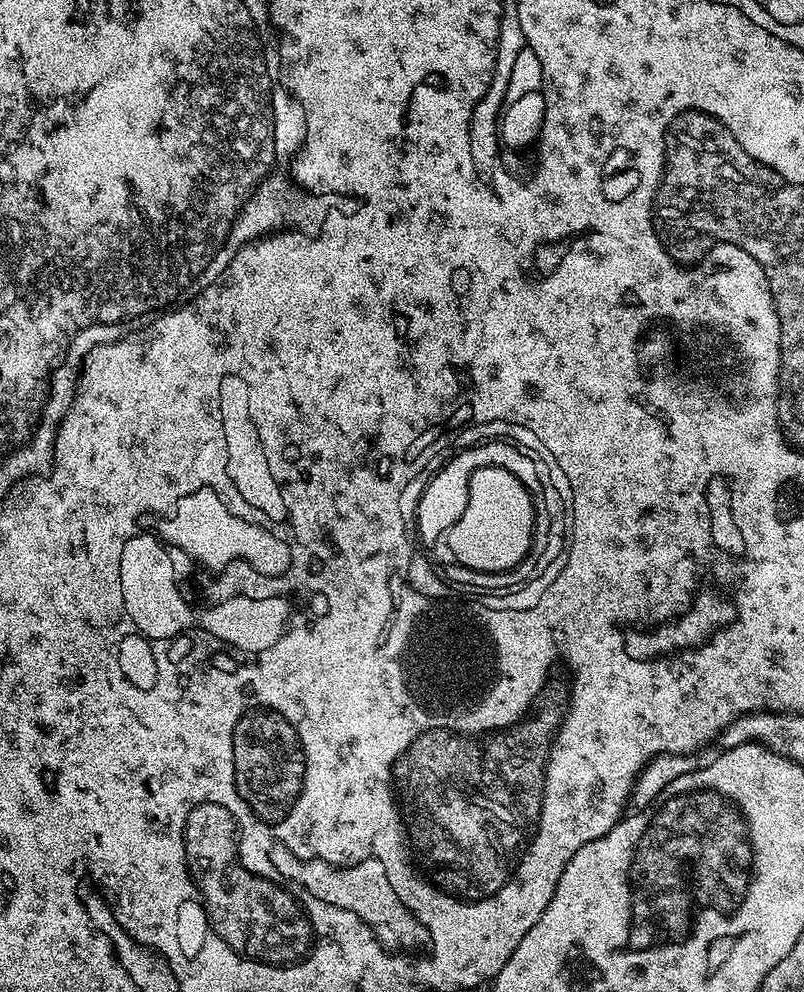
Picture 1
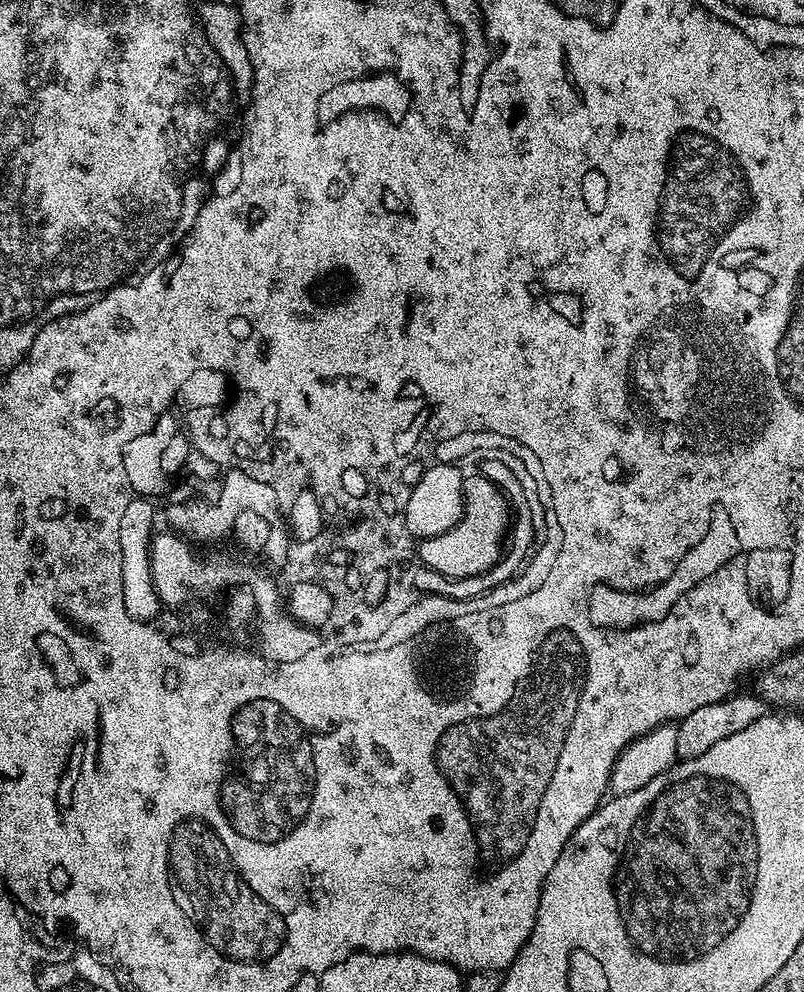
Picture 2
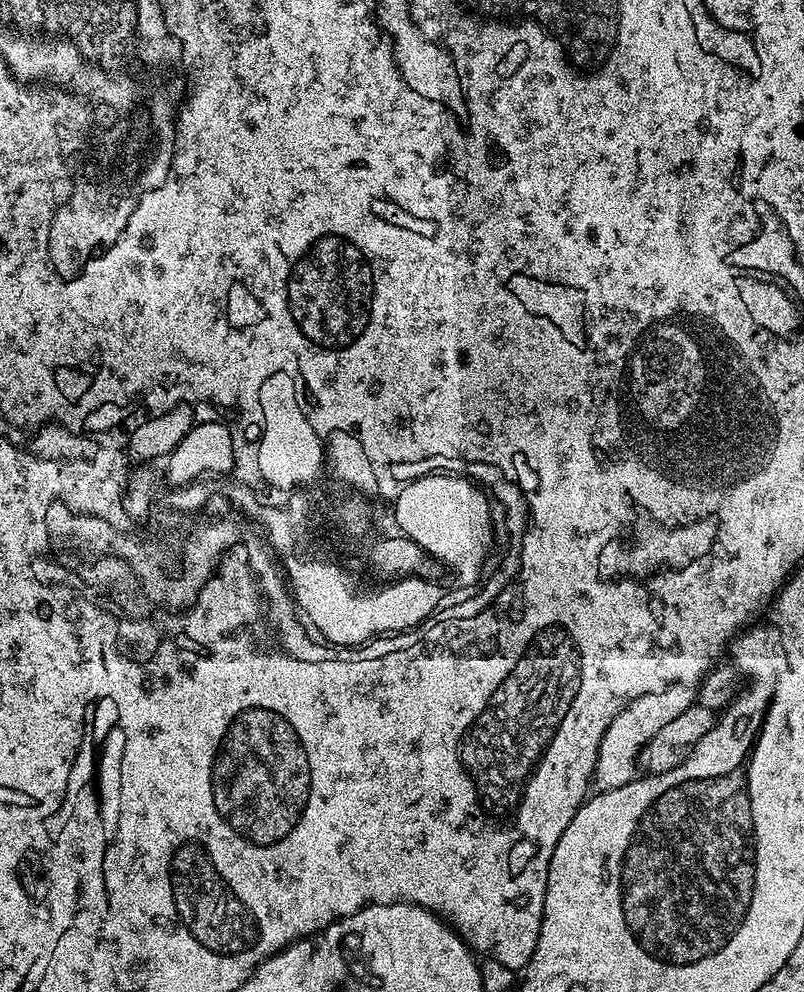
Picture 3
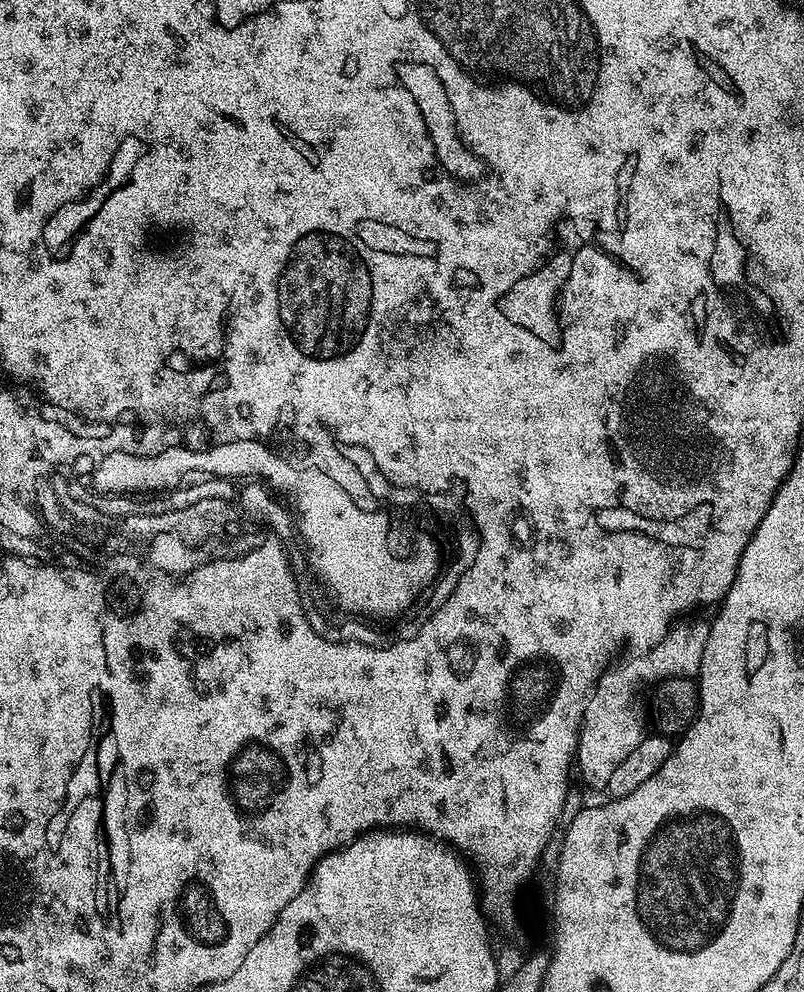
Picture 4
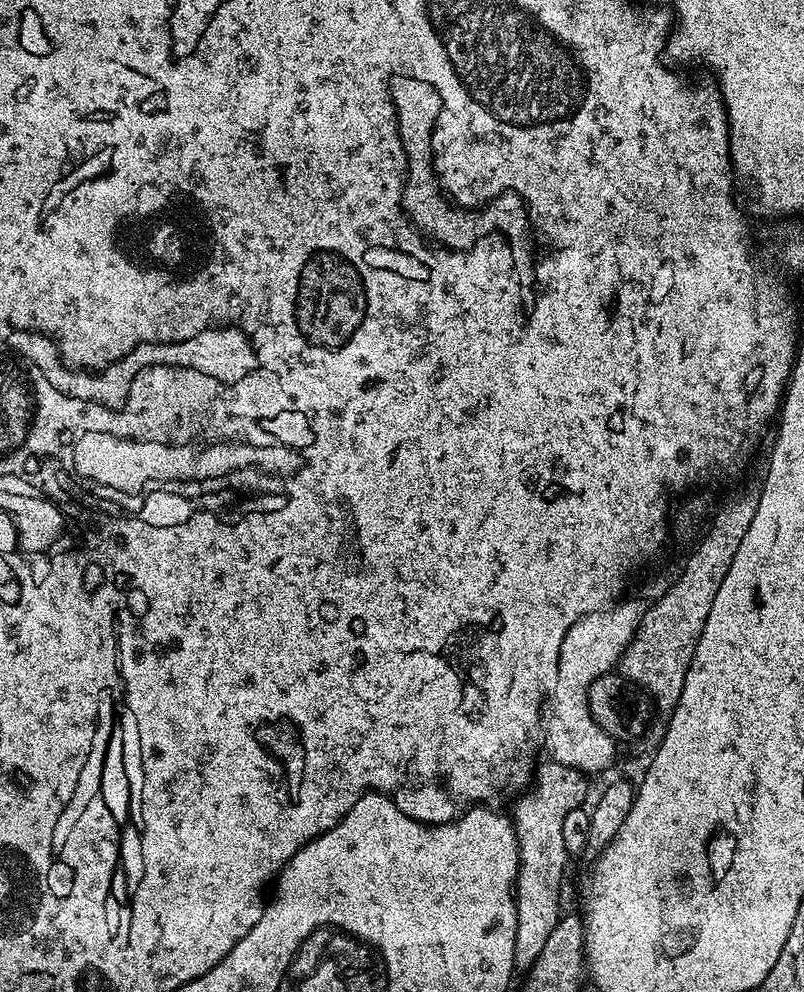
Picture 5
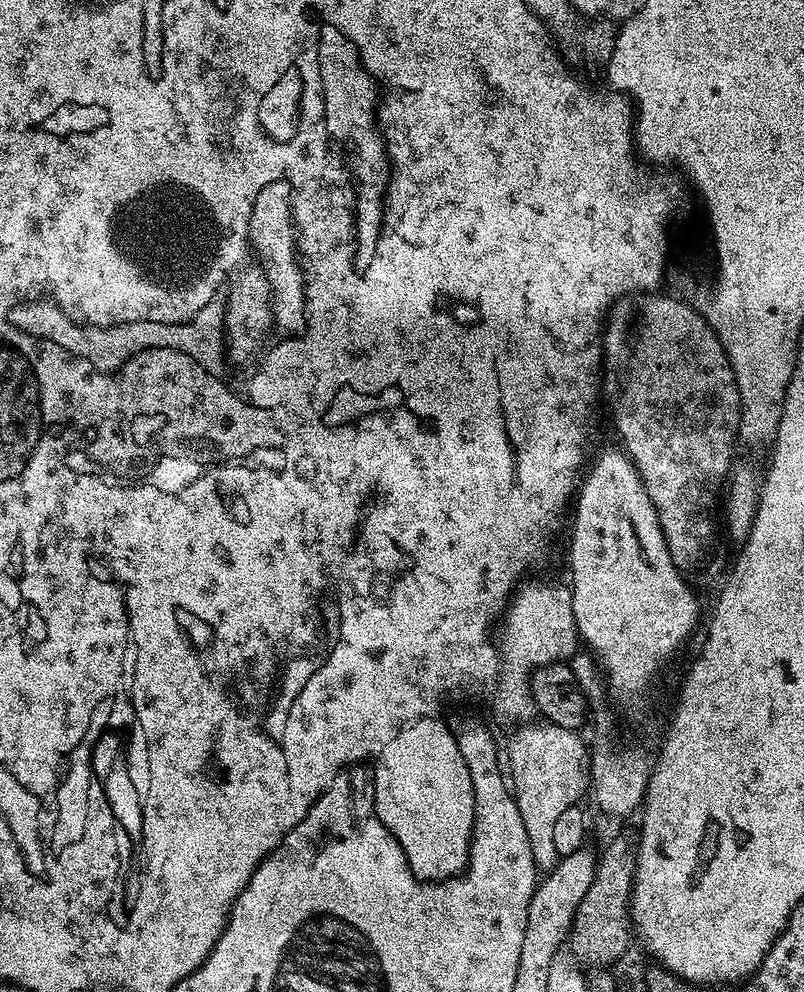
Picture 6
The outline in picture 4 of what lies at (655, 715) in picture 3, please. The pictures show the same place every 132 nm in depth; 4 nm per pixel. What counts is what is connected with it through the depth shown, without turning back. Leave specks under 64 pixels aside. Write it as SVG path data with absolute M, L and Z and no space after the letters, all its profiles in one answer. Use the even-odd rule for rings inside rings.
M692 620L689 624L680 622L675 625L665 636L663 642L656 645L651 650L641 651L639 654L628 654L624 661L613 663L611 666L601 672L600 677L596 679L596 685L588 693L588 701L584 704L584 716L580 719L580 737L576 743L576 768L583 780L594 788L605 789L615 767L623 762L626 754L638 746L638 742L644 739L646 729L644 729L644 720L646 724L646 712L640 709L640 704L636 701L636 688L643 684L647 686L655 685L661 680L666 680L670 676L695 677L700 670L702 662L702 650L706 650L706 638L710 638L710 623L705 620Z

